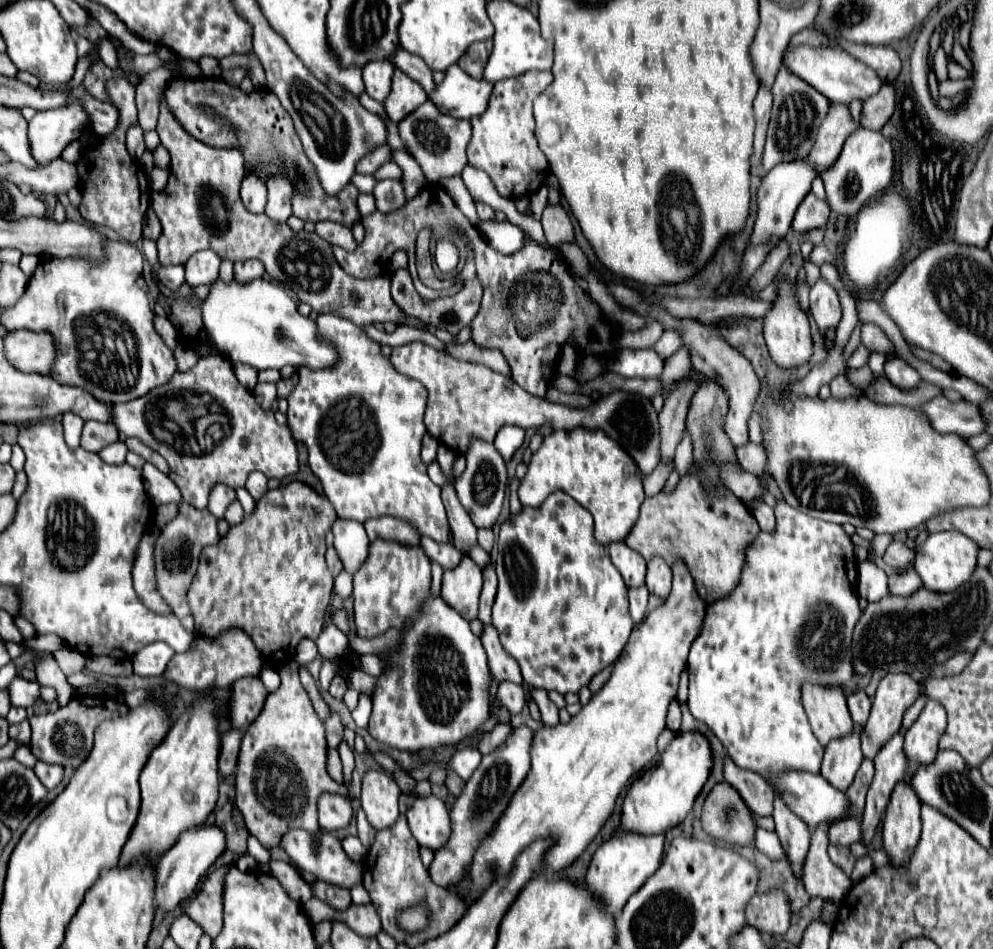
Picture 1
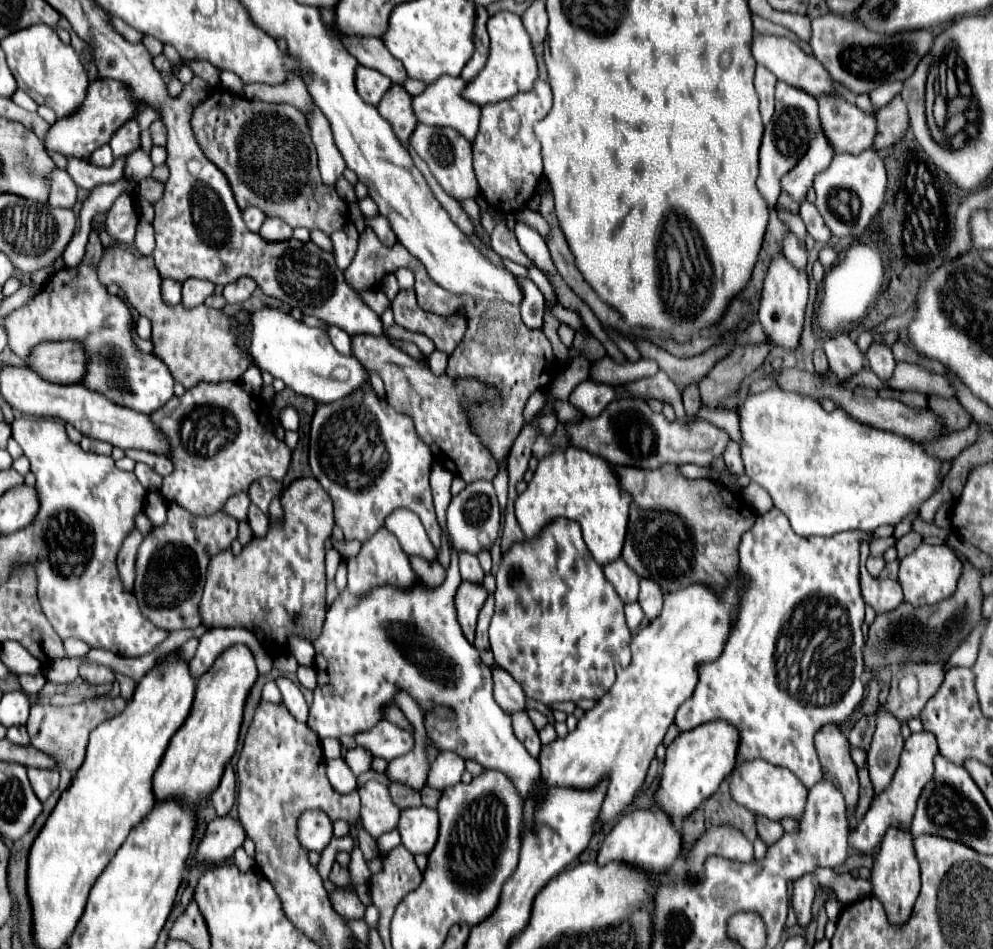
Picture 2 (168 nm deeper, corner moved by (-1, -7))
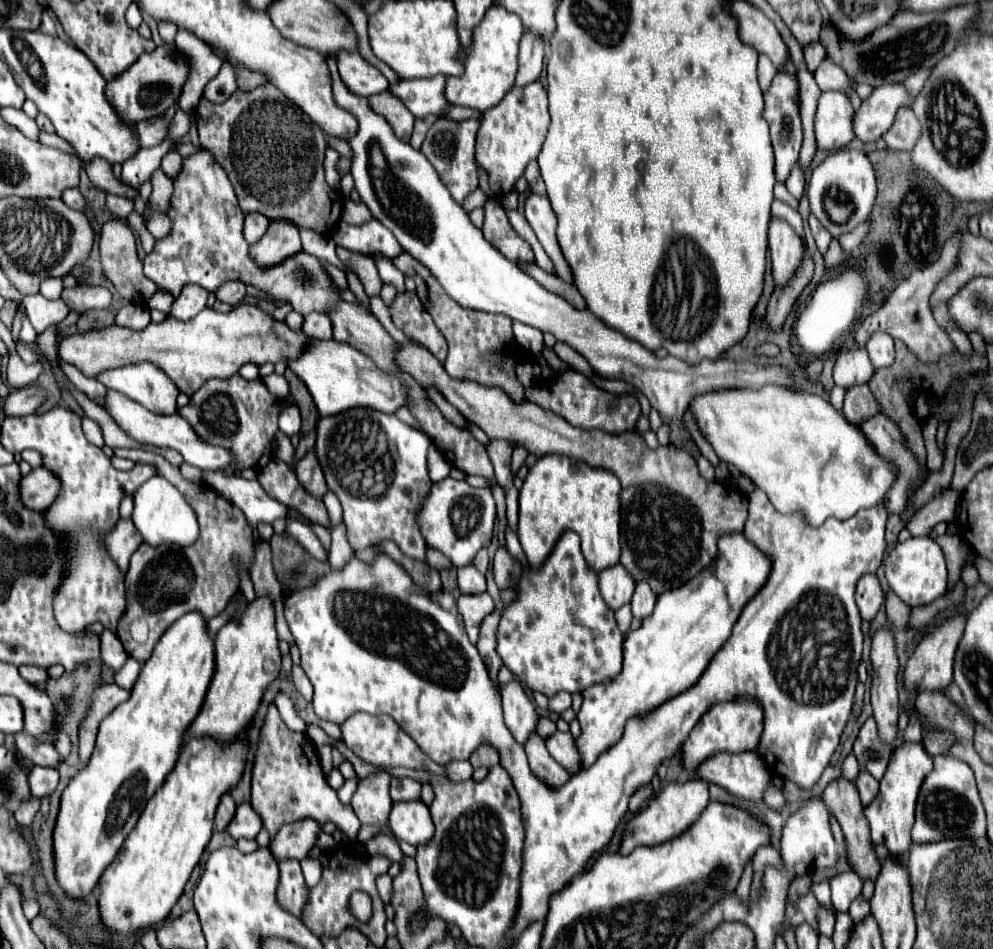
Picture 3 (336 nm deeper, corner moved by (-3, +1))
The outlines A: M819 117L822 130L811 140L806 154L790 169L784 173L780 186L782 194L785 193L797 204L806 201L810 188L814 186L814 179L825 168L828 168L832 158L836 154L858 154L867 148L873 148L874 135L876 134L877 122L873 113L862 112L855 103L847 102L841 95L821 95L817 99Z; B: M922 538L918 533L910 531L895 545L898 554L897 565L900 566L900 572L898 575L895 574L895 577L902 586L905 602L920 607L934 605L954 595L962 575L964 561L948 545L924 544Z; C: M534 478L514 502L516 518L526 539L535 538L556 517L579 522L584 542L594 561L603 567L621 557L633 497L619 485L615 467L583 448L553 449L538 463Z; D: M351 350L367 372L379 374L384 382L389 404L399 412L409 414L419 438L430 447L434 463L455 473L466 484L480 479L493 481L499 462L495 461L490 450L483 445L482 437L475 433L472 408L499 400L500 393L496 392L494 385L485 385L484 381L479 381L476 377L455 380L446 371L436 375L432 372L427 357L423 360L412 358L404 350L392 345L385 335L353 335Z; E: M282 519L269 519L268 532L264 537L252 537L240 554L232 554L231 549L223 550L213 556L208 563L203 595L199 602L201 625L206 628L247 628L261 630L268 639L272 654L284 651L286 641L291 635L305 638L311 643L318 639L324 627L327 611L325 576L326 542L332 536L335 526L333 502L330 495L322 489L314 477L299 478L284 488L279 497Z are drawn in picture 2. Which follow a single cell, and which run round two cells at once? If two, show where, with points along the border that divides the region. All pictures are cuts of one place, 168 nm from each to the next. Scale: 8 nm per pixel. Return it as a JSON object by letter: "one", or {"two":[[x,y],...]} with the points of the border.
{"A":{"two":[[822,130],[829,143],[834,155]]},"B":{"two":[[921,543],[909,553],[897,562]]},"C":"one","D":"one","E":"one"}

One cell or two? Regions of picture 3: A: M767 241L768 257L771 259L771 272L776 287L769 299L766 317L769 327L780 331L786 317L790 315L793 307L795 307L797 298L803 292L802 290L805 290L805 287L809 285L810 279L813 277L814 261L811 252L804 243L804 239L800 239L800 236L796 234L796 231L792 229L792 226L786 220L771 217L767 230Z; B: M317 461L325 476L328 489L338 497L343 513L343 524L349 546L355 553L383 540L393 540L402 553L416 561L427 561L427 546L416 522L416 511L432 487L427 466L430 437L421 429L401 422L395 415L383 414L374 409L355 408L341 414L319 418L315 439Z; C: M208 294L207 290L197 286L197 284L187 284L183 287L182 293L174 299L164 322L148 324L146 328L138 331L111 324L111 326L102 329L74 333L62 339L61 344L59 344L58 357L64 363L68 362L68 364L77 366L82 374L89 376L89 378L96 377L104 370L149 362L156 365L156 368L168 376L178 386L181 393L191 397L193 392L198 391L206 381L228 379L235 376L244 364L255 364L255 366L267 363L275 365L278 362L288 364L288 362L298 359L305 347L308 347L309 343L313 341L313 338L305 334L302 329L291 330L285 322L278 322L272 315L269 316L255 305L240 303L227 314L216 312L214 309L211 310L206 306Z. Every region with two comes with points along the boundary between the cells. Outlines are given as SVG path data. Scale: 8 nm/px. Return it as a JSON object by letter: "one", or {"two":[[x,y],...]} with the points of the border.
{"A":{"two":[[803,242],[802,256],[794,273],[783,285],[776,286]]},"B":"one","C":{"two":[[206,306],[187,320],[177,319],[168,315]]}}

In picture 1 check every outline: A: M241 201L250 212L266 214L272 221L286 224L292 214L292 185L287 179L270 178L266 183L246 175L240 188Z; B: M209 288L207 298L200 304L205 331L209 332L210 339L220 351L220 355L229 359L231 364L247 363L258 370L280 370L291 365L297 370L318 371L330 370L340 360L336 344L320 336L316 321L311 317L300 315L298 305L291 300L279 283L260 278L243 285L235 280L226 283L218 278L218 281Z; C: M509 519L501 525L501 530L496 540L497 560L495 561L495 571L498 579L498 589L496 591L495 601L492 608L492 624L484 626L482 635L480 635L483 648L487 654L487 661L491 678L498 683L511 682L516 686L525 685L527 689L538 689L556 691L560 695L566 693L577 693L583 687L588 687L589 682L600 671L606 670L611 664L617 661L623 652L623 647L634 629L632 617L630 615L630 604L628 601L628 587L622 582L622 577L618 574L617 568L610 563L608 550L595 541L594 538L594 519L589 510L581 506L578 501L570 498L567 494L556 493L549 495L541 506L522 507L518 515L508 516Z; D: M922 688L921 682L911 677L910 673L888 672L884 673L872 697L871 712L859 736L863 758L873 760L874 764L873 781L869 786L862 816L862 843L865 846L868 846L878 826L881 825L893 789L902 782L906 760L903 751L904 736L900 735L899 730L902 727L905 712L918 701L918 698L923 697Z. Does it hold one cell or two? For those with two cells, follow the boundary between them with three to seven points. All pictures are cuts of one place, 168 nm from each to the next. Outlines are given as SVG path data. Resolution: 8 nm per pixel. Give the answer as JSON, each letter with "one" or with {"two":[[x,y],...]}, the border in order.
{"A":{"two":[[266,183],[267,200],[265,213]]},"B":"one","C":{"two":[[490,625],[496,631],[502,648],[517,663],[524,684]]},"D":{"two":[[898,732],[895,732],[881,744],[873,759]]}}

